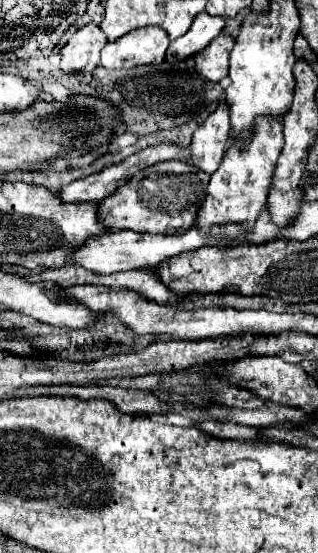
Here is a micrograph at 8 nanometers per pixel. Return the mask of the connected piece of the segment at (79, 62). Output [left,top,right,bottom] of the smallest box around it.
[61,24,107,72]

